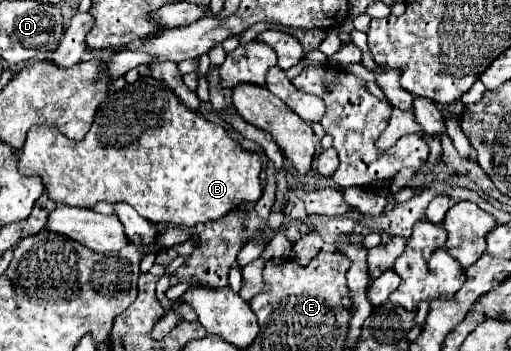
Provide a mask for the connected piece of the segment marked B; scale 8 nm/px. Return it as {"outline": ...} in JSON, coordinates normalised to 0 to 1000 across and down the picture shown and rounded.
{"outline":[[[299,222],[268,228],[264,239],[249,239],[241,256],[213,268],[194,302],[178,370],[155,405],[123,393],[108,365],[65,359],[37,444],[37,496],[76,501],[92,558],[112,581],[182,593],[190,575],[245,575],[299,638],[366,650],[421,632],[472,581],[503,575],[511,564],[507,490],[507,439],[479,433],[429,353],[378,325],[327,245]]]}

